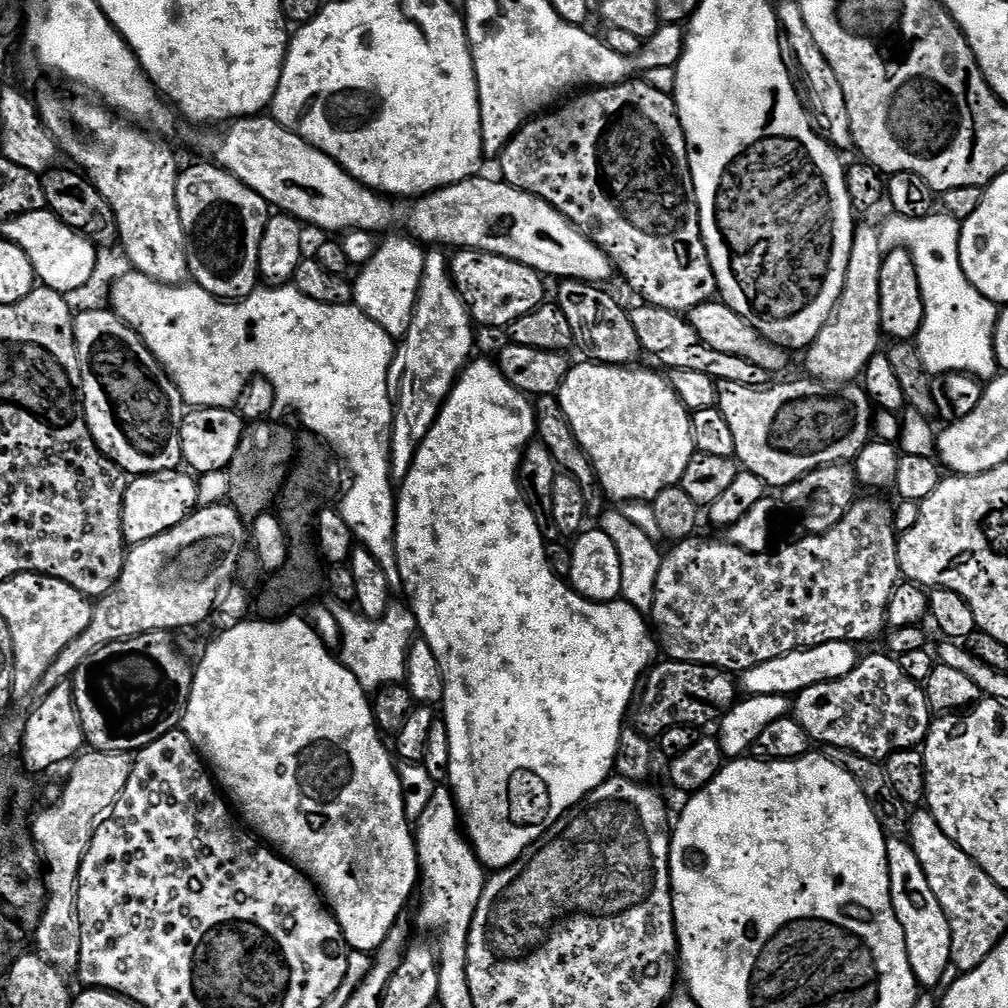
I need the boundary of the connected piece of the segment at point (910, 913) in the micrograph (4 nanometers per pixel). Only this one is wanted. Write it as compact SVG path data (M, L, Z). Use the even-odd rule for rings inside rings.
M892 838L888 842L888 869L890 870L890 898L894 902L894 914L898 922L902 922L902 930L906 934L906 954L910 954L910 970L914 970L914 978L921 989L936 988L945 983L944 975L953 967L952 943L950 942L950 922L938 902L934 898L934 890L930 890L930 882L926 878L926 870L922 870L922 862L918 862L918 854L914 854L911 843L904 838Z

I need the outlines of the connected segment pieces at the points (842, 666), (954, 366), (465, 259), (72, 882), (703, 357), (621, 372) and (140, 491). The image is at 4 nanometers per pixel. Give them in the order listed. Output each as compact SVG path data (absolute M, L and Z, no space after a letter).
M826 642L822 646L803 648L797 652L782 654L782 658L770 658L770 662L762 662L751 668L749 672L743 673L743 691L750 696L787 696L792 698L797 692L806 690L810 686L846 678L846 674L850 674L850 670L854 670L858 663L856 648L857 645L852 642Z
M939 212L922 218L889 215L889 220L879 225L880 245L886 250L907 248L912 254L912 265L918 270L918 282L924 303L924 321L914 343L922 354L922 362L926 370L933 374L960 372L976 377L981 382L988 382L998 372L994 350L998 305L978 291L962 270L962 262L958 254L961 221Z
M460 250L455 256L450 262L452 280L477 325L485 324L488 328L504 330L545 303L545 277L530 266L522 266L522 262L514 262L498 254L475 250Z
M81 751L71 761L72 773L68 785L63 785L60 799L38 816L38 847L46 865L48 899L44 906L42 922L36 931L35 951L46 962L65 974L75 973L82 954L82 930L78 922L78 878L82 858L102 822L112 817L120 796L126 790L132 773L131 752Z
M640 302L637 305L636 309L634 307L631 309L630 315L634 322L634 331L638 333L640 347L647 355L649 352L658 363L665 364L665 369L695 370L702 374L710 374L717 382L738 382L751 388L762 388L769 383L770 373L762 370L762 366L754 366L754 362L746 362L746 358L737 358L735 354L722 354L722 350L710 350L710 346L706 346L706 342L698 338L698 330L690 326L687 315L671 312L647 302Z
M595 362L573 363L568 369L560 391L560 405L590 462L600 479L600 489L609 501L655 500L662 490L679 485L686 466L696 455L692 433L692 413L678 398L667 375L659 376L641 366L598 364Z
M184 470L129 479L122 506L125 545L150 542L150 538L158 538L158 534L166 534L166 530L178 526L178 522L182 522L190 513L195 512L201 503L200 488L196 485L195 479L197 480L195 475Z

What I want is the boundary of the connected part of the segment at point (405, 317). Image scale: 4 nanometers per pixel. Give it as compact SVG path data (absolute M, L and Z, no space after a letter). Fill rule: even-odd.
M392 234L379 241L374 256L359 269L360 277L354 280L354 304L361 308L386 334L393 338L402 338L410 330L412 315L416 309L418 290L424 273L425 249L407 234Z

